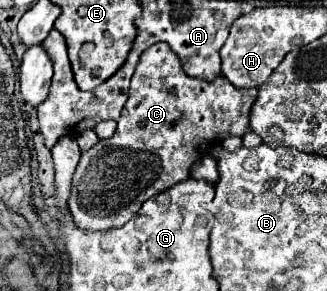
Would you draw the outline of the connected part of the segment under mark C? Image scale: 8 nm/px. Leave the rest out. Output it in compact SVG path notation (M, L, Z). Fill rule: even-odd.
M156 43L148 47L140 55L138 67L132 75L128 101L118 119L116 133L110 139L100 139L80 157L72 181L72 195L68 201L76 225L82 229L104 231L128 223L140 211L146 199L188 179L192 165L200 161L200 157L210 155L210 151L220 145L220 141L230 135L242 137L246 133L248 113L256 93L258 89L236 89L224 75L218 75L214 81L188 77L170 45Z

